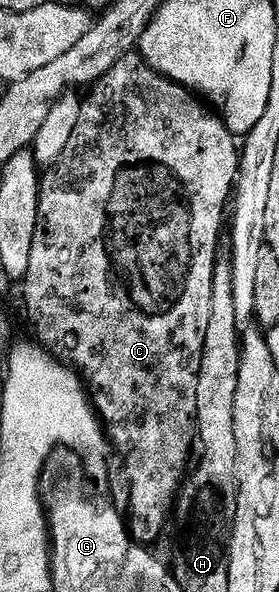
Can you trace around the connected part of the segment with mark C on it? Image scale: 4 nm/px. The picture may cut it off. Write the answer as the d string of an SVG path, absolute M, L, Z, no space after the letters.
M140 52L123 55L123 59L119 59L107 75L96 81L88 93L89 98L86 96L81 102L79 124L75 126L75 135L71 135L71 143L67 143L61 158L41 181L39 223L35 227L35 244L31 246L31 264L23 282L25 309L29 312L29 321L37 332L36 340L41 348L62 365L76 370L87 386L91 404L111 446L107 470L112 504L123 511L130 537L149 547L152 541L160 539L165 524L171 521L175 502L191 469L189 456L195 453L199 367L203 363L203 343L207 339L207 323L211 319L213 276L219 260L217 244L221 241L221 224L227 221L225 204L228 201L230 204L241 172L241 149L238 138L212 108L206 107L190 90L170 77L155 72L142 59Z

